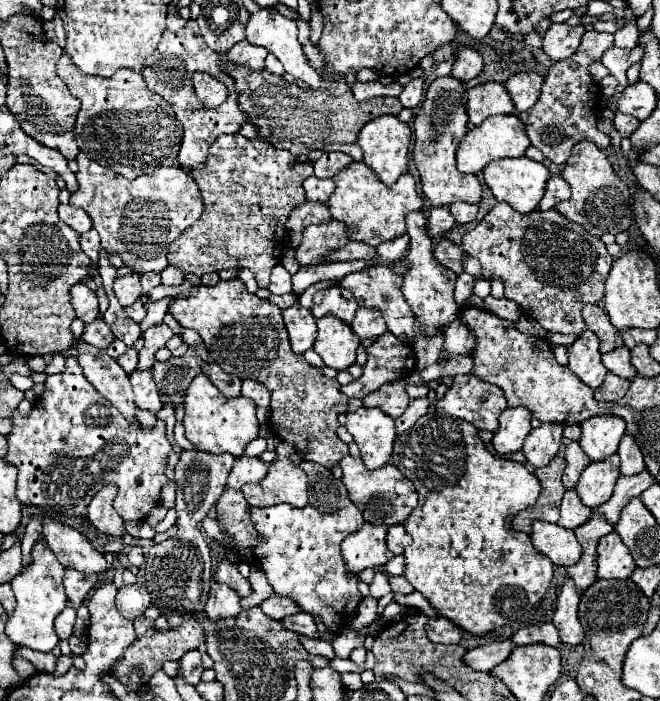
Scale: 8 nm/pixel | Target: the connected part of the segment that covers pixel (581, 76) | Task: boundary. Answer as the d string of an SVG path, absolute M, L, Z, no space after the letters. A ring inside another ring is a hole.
M586 32L582 36L582 44L570 58L558 60L550 66L538 102L530 110L518 114L520 120L526 124L526 134L532 146L542 150L542 154L554 164L564 164L570 158L570 150L576 142L592 140L602 150L606 150L610 144L610 138L596 128L596 120L602 112L602 92L598 82L590 74L590 66L598 62L602 54L612 46L614 46L612 34Z

